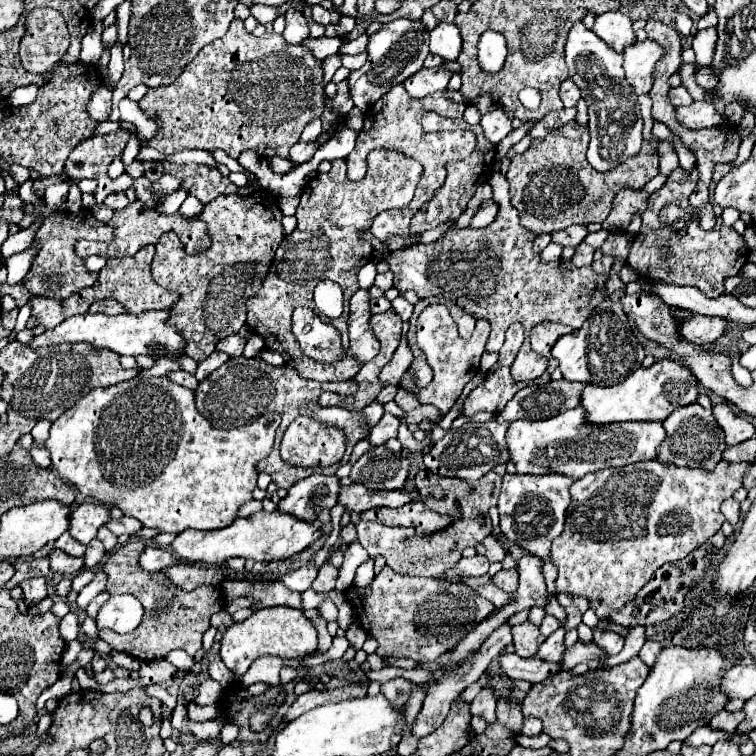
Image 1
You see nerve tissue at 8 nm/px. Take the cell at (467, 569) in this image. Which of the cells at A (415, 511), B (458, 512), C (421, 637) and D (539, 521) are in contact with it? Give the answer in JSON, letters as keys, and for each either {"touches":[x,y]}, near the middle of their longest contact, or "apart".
{"A":"apart","B":{"touches":[452,567]},"C":{"touches":[452,579]},"D":"apart"}

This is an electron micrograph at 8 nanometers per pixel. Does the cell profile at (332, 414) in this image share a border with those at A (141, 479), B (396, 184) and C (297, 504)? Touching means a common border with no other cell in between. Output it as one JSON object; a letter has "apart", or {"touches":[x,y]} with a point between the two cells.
{"A":{"touches":[241,425]},"B":{"touches":[314,379]},"C":{"touches":[299,480]}}

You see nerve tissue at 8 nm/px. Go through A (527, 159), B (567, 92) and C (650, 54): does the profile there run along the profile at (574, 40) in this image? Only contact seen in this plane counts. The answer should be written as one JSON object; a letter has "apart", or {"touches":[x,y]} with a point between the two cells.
{"A":{"touches":[586,155]},"B":{"touches":[577,86]},"C":{"touches":[626,77]}}

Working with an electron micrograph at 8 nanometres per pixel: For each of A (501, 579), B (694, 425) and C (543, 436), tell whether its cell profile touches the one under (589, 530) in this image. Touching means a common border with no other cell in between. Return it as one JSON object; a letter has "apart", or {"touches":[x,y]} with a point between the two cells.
{"A":"apart","B":{"touches":[688,467]},"C":{"touches":[615,466]}}

